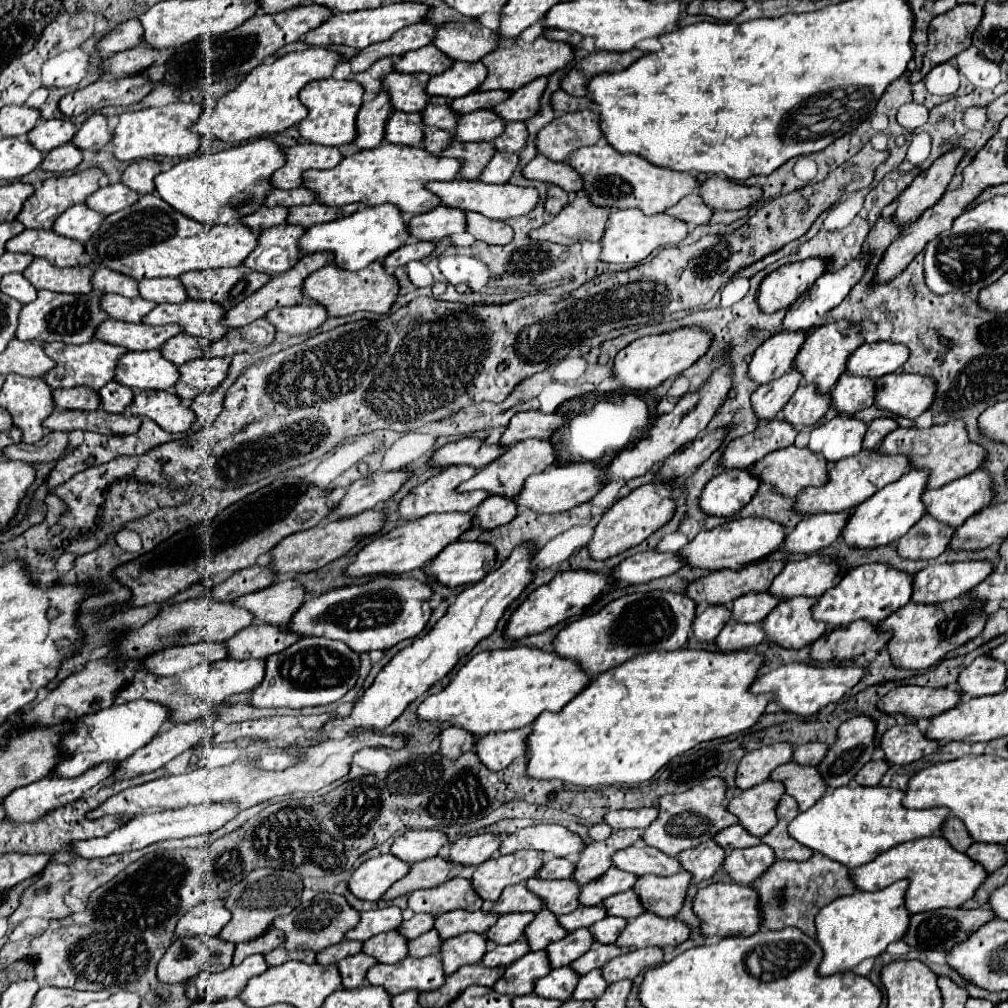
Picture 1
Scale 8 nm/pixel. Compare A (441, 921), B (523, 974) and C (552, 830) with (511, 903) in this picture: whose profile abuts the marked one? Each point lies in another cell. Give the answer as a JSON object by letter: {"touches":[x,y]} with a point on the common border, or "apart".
{"A":{"touches":[490,912]},"B":"apart","C":"apart"}

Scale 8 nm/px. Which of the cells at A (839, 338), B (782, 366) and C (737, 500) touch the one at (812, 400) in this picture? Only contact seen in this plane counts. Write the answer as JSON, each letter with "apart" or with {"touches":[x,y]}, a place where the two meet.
{"A":{"touches":[816,387]},"B":"apart","C":"apart"}

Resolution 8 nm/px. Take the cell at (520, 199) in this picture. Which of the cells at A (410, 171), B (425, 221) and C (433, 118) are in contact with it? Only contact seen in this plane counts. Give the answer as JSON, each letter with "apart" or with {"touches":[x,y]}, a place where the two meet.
{"A":{"touches":[437,180]},"B":{"touches":[453,207]},"C":"apart"}

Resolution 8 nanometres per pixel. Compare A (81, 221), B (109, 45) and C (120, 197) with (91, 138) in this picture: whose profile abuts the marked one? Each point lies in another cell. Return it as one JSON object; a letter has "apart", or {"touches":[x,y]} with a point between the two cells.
{"A":"apart","B":"apart","C":"apart"}

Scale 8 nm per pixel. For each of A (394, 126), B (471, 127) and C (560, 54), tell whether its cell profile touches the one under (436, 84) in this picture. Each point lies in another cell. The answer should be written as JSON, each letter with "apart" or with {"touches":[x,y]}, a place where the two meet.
{"A":"apart","B":"apart","C":{"touches":[486,74]}}

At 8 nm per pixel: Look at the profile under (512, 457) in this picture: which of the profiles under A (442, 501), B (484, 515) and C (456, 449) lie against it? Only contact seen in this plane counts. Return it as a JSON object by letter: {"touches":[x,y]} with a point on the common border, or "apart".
{"A":{"touches":[472,490]},"B":{"touches":[503,495]},"C":{"touches":[493,459]}}

